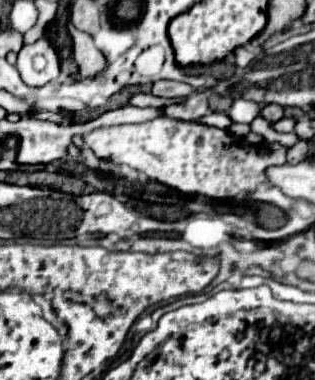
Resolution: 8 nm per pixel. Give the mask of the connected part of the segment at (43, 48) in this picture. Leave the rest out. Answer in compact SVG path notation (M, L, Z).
M39 38L35 44L25 44L17 54L17 70L25 84L43 86L59 74L57 52L45 38Z

